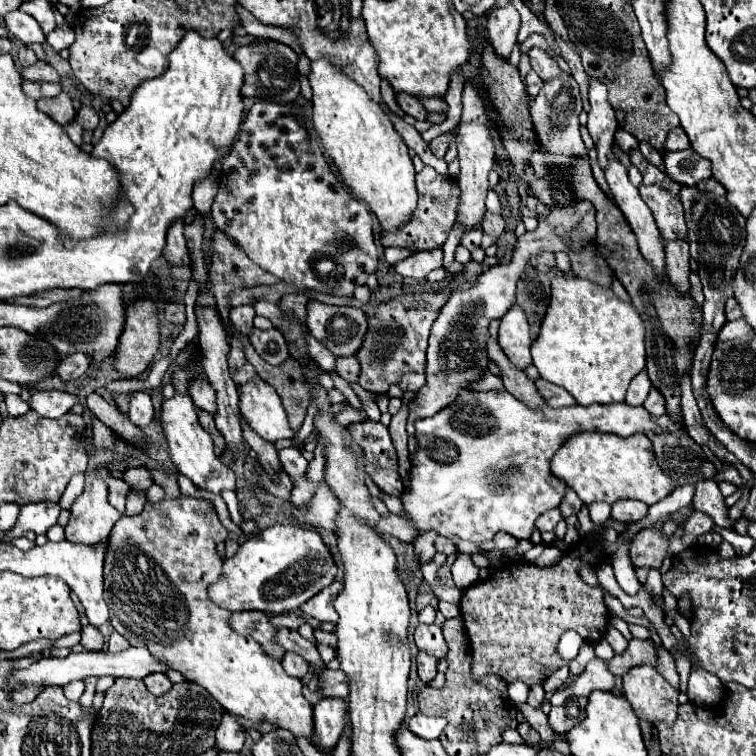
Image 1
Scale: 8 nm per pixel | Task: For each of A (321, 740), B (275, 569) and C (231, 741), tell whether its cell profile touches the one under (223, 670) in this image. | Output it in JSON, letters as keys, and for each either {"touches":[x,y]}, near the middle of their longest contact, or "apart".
{"A":{"touches":[311,723]},"B":{"touches":[212,583]},"C":{"touches":[230,712]}}

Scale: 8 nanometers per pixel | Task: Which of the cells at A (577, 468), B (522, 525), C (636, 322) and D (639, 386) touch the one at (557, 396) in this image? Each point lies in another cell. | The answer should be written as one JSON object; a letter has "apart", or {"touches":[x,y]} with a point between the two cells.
{"A":"apart","B":{"touches":[559,406]},"C":{"touches":[561,387]},"D":"apart"}

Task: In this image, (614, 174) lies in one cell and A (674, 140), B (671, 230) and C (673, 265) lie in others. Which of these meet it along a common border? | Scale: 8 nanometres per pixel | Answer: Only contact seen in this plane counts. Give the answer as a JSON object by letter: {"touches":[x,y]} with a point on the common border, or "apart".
{"A":"apart","B":{"touches":[651,213]},"C":{"touches":[665,255]}}

